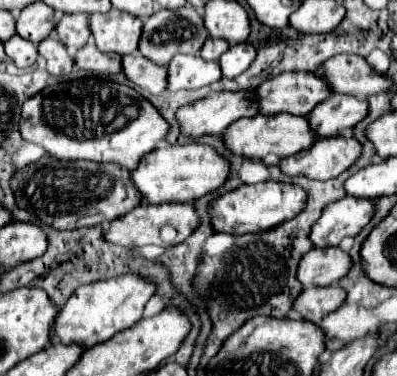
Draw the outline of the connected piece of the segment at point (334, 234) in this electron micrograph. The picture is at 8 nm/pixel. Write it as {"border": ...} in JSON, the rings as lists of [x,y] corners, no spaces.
{"border":[[[343,197],[323,209],[321,219],[311,229],[315,247],[339,245],[343,237],[355,237],[375,215],[377,207],[371,199]]]}

